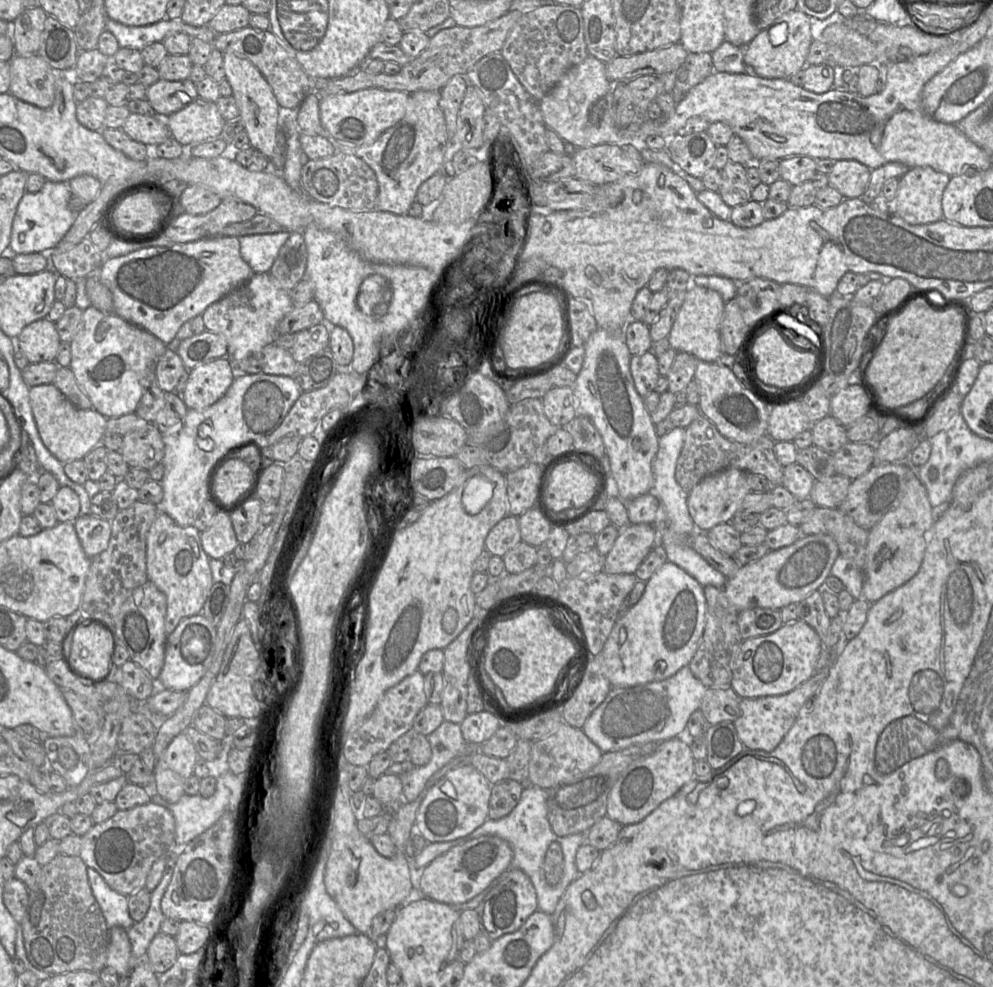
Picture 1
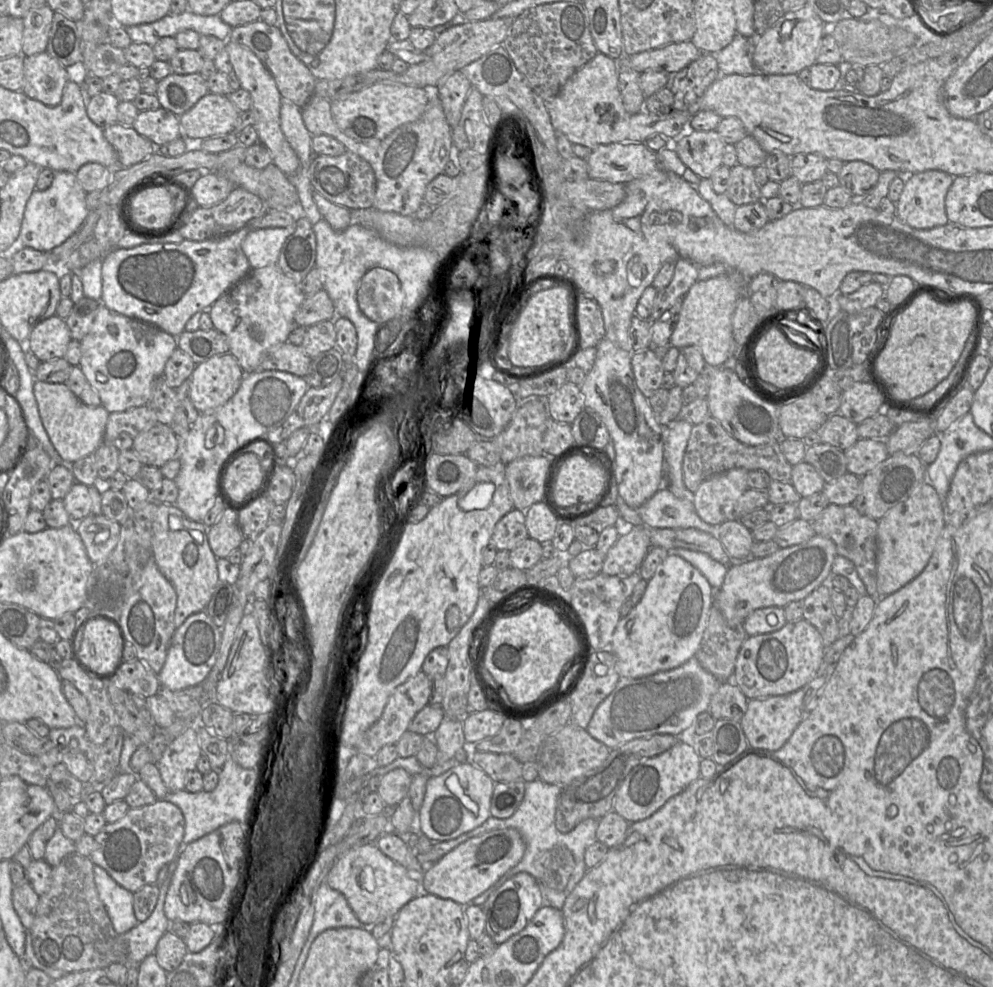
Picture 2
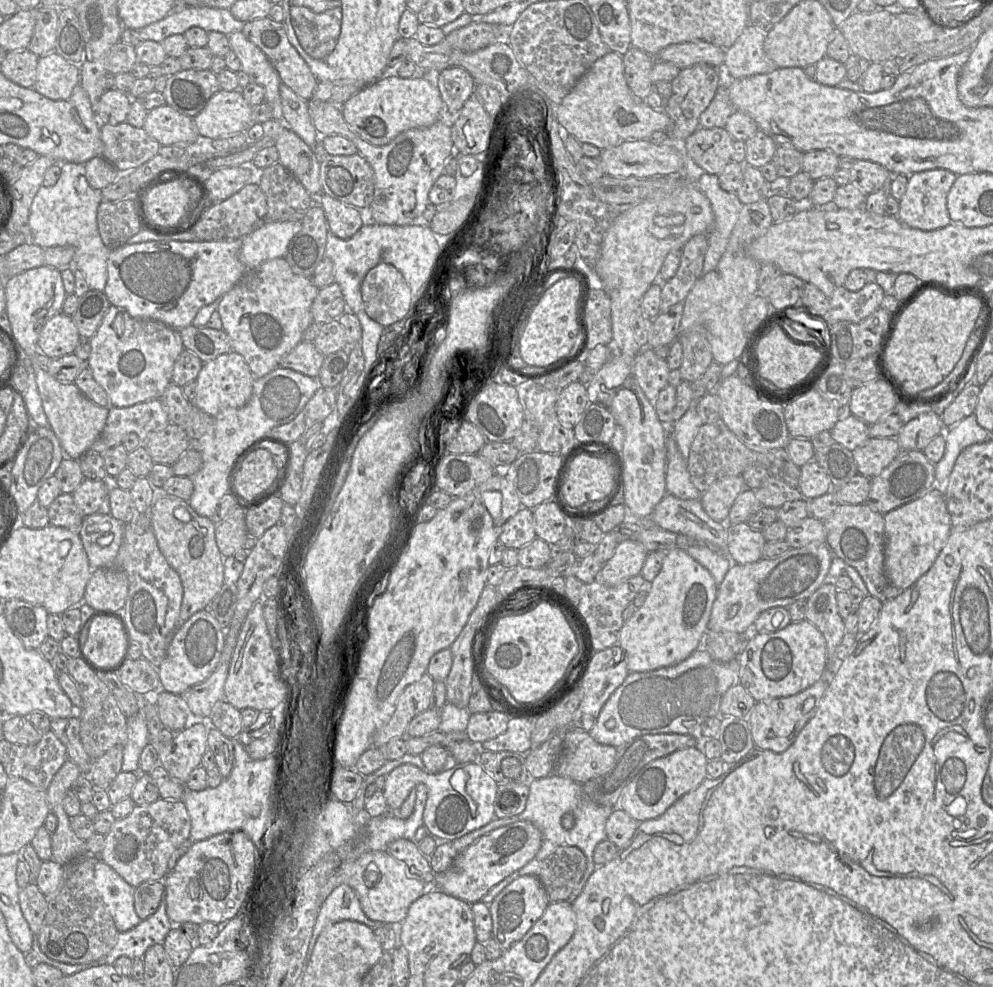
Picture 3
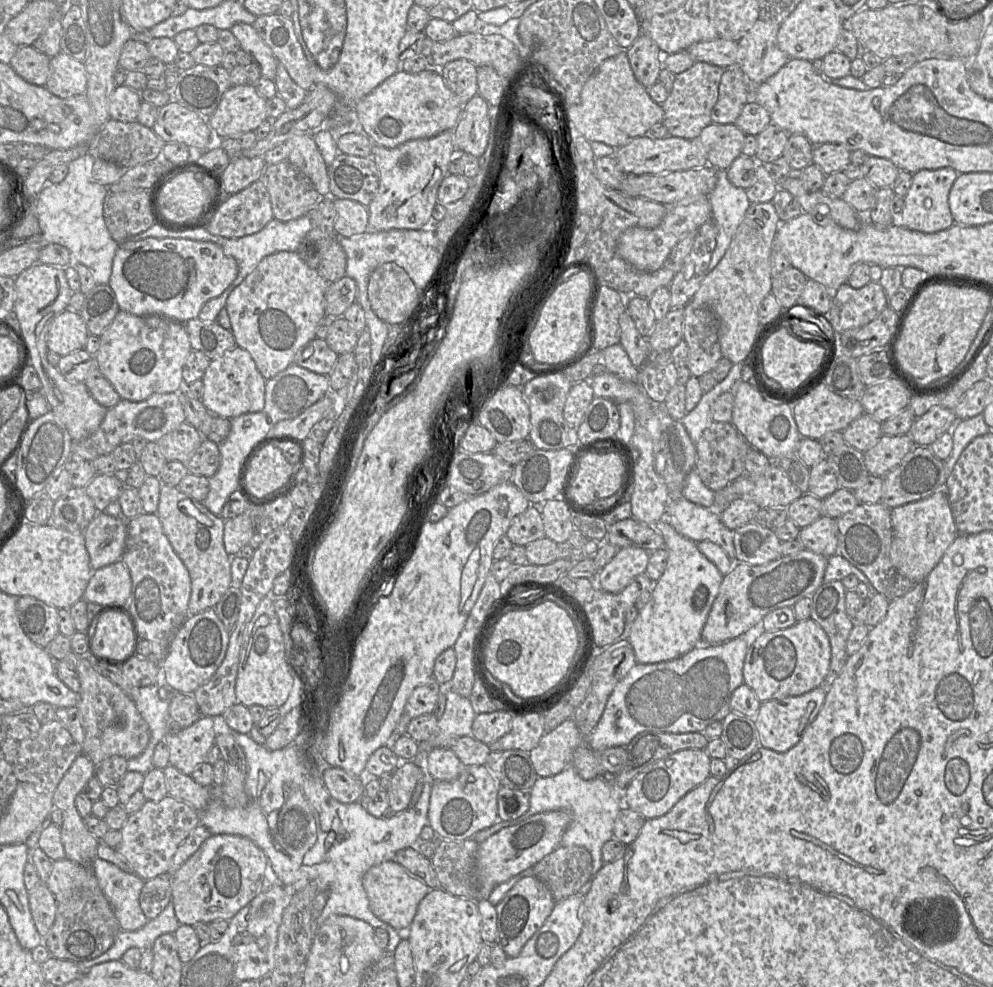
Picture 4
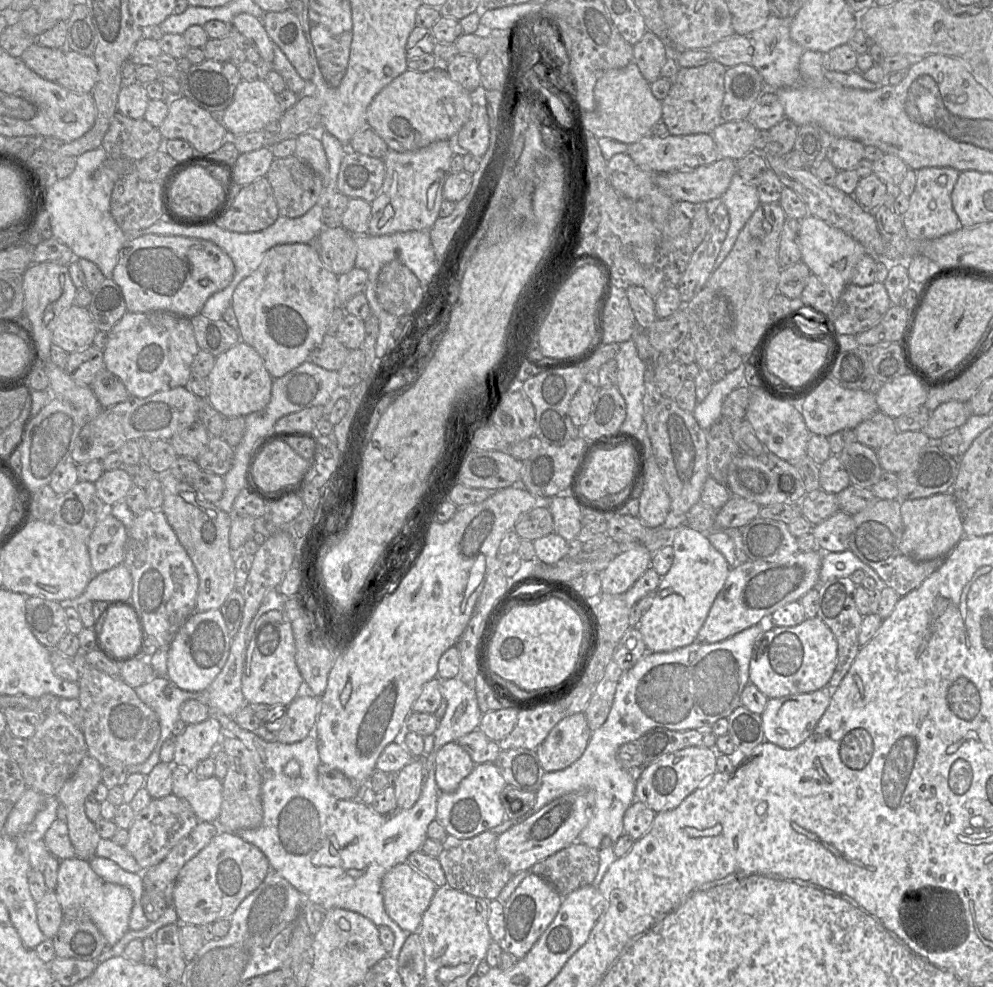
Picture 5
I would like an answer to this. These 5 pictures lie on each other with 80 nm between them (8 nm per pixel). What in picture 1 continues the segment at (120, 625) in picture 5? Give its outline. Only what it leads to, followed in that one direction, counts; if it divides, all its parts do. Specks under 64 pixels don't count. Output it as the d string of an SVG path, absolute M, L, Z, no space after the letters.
M80 623L74 631L68 666L78 675L94 680L106 674L115 649L114 635L99 624Z

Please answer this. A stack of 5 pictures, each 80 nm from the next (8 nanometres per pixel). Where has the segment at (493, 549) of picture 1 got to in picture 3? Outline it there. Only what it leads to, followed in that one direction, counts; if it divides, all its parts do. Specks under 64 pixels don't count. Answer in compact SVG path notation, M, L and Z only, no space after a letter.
M522 507L503 525L498 540L507 548L519 549L536 537L533 510Z

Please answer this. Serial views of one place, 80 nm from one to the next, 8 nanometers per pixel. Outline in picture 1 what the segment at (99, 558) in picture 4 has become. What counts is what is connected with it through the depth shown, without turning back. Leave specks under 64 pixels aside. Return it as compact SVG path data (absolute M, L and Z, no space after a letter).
M87 514L66 522L72 522L75 526L83 550L89 558L94 558L108 547L111 521Z

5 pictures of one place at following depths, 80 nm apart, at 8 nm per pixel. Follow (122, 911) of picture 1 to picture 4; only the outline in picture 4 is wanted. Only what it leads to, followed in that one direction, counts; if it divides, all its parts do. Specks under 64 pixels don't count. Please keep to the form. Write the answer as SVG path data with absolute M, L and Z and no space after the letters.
M95 858L89 868L112 907L120 930L135 931L149 921L139 904L144 880L100 858Z

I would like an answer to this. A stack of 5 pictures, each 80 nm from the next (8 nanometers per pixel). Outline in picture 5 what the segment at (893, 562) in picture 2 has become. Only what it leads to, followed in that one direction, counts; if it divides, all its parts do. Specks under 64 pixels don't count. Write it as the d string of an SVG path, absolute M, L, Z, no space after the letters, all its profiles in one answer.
M937 493L929 497L901 500L900 513L904 526L900 550L918 561L947 556L964 537L962 519L952 493Z

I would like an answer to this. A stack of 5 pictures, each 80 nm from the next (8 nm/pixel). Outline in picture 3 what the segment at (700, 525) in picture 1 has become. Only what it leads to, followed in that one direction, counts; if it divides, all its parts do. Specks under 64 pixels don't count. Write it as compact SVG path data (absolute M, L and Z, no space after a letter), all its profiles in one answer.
M742 475L723 477L701 492L700 501L709 517L726 523L734 501L745 489L746 485Z

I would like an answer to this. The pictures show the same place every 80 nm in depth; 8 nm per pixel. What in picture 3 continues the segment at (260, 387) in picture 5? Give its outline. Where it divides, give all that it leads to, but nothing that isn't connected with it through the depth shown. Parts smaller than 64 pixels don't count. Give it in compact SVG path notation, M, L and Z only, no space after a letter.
M235 352L221 354L215 359L204 362L196 382L194 405L203 412L215 417L226 408L243 407L251 398L254 376L244 357Z

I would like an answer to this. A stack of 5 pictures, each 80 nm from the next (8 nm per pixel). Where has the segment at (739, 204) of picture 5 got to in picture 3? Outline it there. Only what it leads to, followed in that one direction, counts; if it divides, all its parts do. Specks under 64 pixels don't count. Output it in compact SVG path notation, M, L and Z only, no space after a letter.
M702 173L696 183L711 203L714 224L708 233L708 250L704 260L702 275L715 269L728 245L743 205L736 193L723 190L718 175Z

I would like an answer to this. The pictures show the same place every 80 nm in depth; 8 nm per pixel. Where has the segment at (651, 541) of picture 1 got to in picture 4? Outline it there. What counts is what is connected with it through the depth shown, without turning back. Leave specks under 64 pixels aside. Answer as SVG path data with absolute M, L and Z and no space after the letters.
M629 546L619 548L615 556L598 572L596 585L609 593L619 593L635 577L646 571L650 552Z

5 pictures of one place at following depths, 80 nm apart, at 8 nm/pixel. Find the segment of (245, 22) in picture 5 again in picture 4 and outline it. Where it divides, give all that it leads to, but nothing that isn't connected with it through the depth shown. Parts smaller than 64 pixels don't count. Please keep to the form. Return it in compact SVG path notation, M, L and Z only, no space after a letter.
M238 23L231 28L231 31L239 42L240 48L251 54L260 66L262 77L274 81L278 61L255 28L250 24Z

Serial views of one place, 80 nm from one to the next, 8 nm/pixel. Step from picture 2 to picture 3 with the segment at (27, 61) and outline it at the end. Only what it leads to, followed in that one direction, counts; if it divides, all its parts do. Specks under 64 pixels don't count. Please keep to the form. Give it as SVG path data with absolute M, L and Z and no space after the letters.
M55 52L39 57L33 89L51 100L67 100L80 83L80 70Z

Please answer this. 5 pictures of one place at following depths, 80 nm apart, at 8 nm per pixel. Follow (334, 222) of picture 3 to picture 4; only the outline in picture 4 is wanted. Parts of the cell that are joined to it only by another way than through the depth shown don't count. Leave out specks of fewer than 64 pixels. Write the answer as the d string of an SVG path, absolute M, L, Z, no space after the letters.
M333 198L337 212L334 230L337 236L351 237L368 230L369 212L363 204L342 198Z

